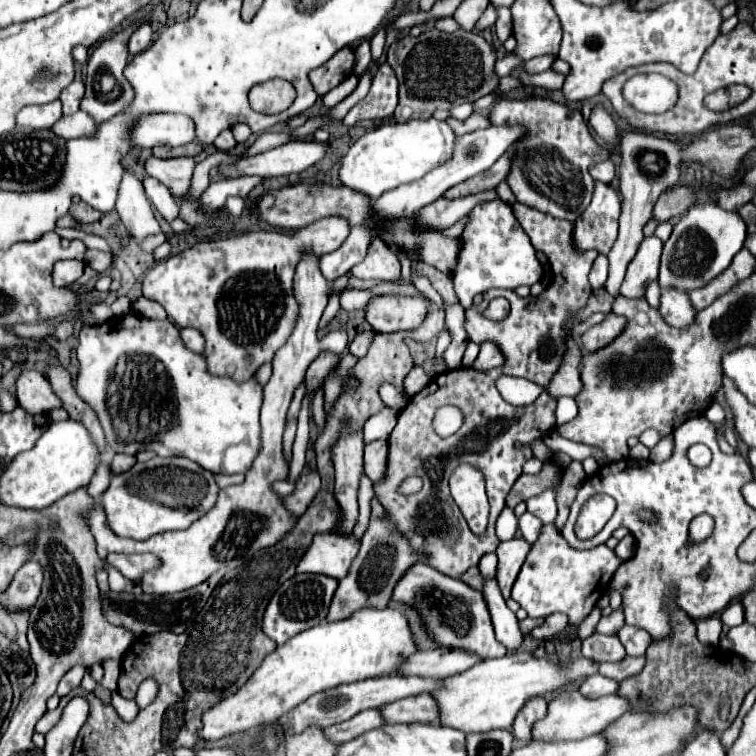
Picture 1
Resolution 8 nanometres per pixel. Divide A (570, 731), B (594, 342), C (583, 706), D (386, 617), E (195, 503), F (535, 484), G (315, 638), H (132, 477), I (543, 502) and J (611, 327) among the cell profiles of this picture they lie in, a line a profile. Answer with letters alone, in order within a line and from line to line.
A C
B J
D G
E H
F
I

